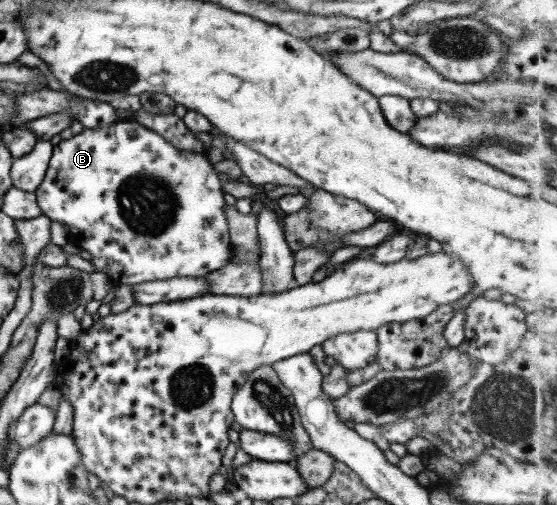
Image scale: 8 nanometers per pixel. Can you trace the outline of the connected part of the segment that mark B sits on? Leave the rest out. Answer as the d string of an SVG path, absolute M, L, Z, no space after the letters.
M130 118L97 129L84 128L72 139L62 140L58 145L55 145L43 182L34 193L37 195L37 204L41 208L41 213L51 221L62 223L77 247L91 255L91 264L95 265L95 272L103 273L114 284L132 286L141 282L171 278L203 278L210 272L218 271L221 267L230 264L233 245L225 215L227 204L224 200L225 193L222 190L224 180L225 177L215 171L207 154L179 150L160 134L145 128L145 125Z

